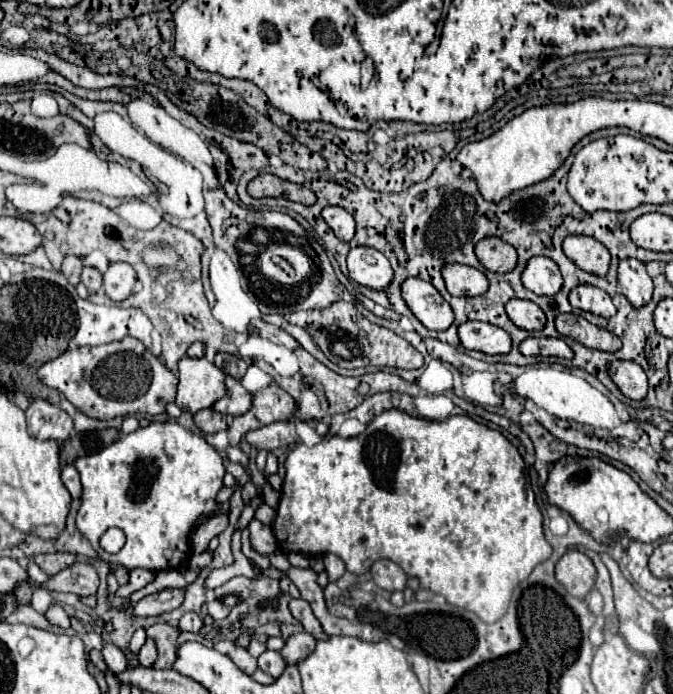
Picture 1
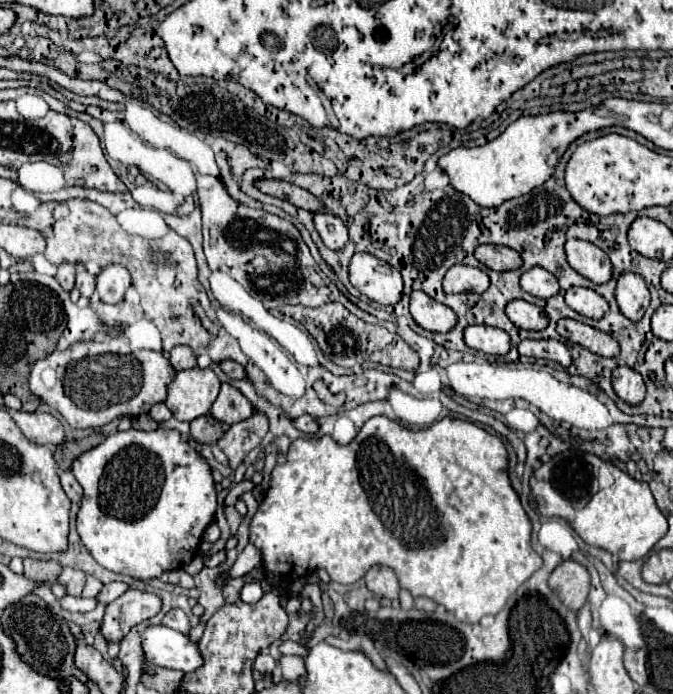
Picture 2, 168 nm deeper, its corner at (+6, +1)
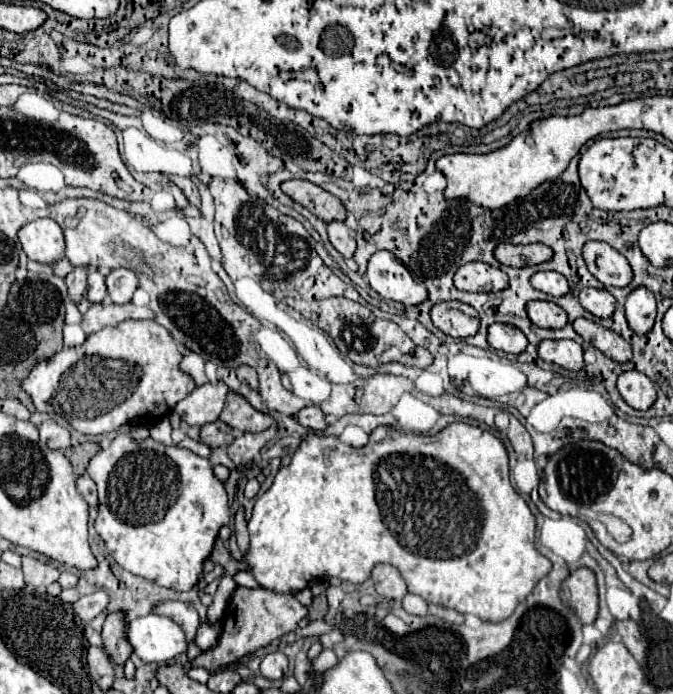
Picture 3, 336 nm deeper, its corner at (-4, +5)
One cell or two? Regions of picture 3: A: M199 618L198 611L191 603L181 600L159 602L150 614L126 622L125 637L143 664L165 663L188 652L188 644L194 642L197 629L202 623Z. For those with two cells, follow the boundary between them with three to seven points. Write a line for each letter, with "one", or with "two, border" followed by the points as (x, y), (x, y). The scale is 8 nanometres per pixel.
A: two, border (151, 612), (171, 618), (184, 632), (187, 644)

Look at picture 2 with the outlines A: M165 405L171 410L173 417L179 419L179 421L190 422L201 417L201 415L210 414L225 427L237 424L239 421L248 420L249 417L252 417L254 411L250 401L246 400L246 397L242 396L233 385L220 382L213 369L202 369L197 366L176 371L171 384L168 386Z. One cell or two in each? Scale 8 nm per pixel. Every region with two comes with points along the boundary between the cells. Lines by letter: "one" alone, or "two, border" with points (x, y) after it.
A: two, border (221, 382), (219, 392), (208, 410), (209, 413)

